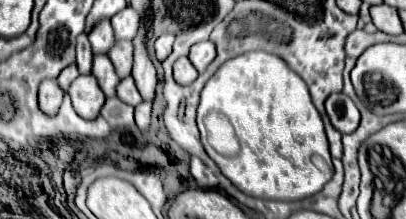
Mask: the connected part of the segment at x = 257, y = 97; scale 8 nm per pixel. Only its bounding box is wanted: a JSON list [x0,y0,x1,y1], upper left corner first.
[197,51,333,201]

